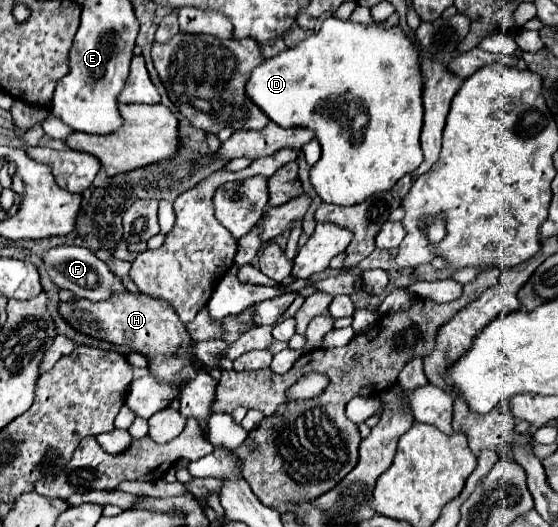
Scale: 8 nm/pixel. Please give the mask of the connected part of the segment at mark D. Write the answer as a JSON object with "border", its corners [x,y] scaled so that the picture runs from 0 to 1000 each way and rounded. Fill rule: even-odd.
{"border":[[[591,30],[577,42],[573,61],[455,129],[441,159],[441,178],[448,178],[452,194],[495,235],[541,239],[566,254],[566,266],[577,277],[577,296],[556,323],[556,345],[581,383],[631,391],[674,364],[699,361],[724,330],[738,330],[756,311],[756,167],[760,144],[753,133],[753,95],[746,91],[742,72],[735,72],[713,46],[692,53],[677,42],[642,46]],[[624,190],[638,190],[638,197],[613,201],[613,194]]]}

